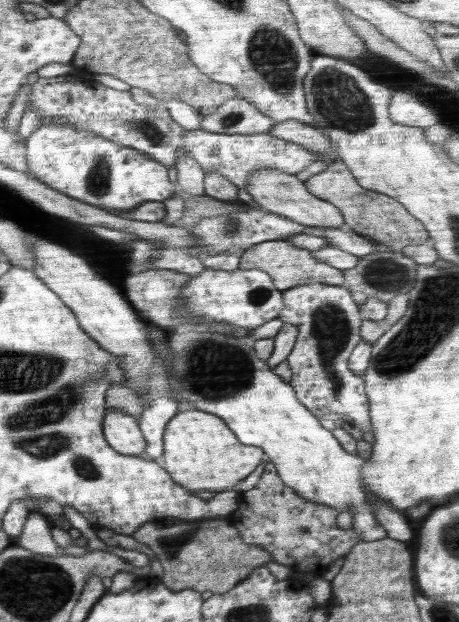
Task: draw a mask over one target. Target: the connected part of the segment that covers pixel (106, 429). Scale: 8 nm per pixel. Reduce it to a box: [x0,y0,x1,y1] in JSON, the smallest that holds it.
[102,409,147,457]

